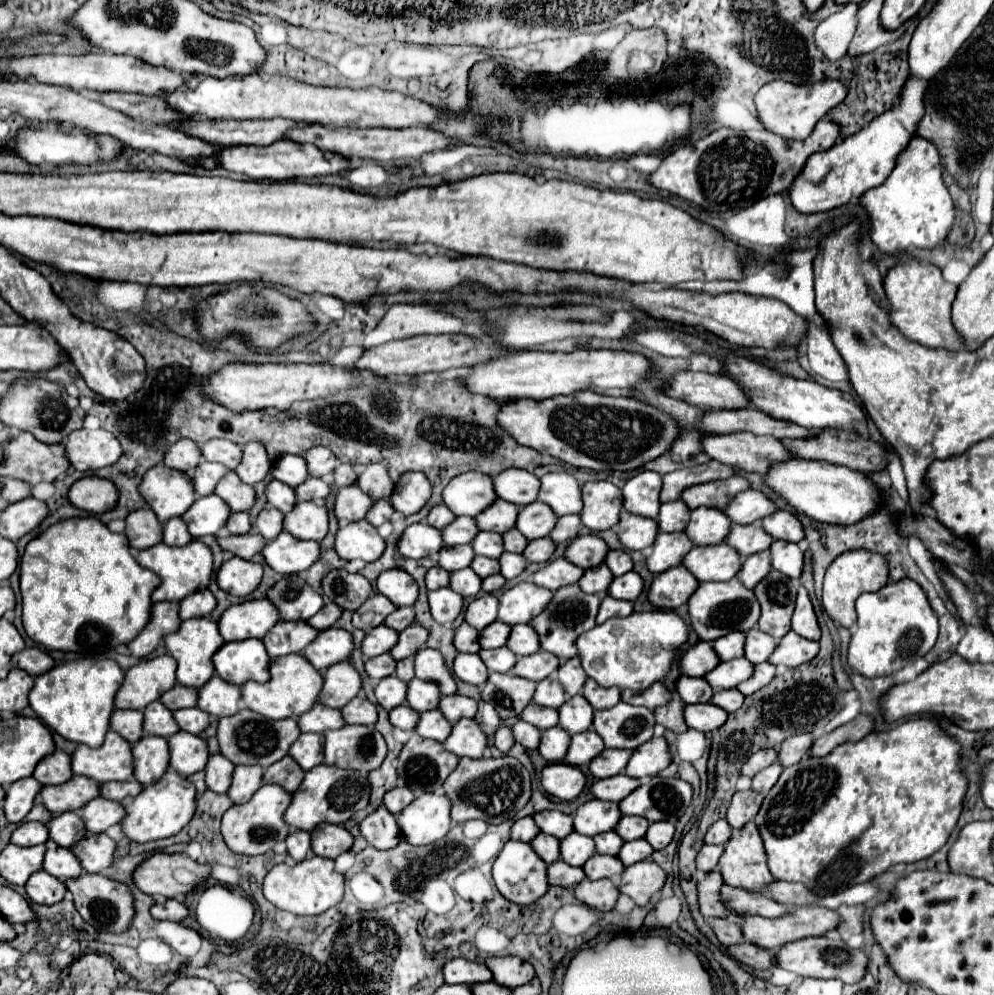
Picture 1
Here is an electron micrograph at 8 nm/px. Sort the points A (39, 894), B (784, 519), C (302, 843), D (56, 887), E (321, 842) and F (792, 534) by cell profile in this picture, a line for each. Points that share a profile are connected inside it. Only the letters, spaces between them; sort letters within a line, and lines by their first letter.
A D
B F
C
E

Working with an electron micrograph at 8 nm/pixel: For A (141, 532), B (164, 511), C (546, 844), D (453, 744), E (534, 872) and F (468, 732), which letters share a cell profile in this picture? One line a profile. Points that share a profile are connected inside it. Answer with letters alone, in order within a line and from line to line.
A
B
C
D F
E

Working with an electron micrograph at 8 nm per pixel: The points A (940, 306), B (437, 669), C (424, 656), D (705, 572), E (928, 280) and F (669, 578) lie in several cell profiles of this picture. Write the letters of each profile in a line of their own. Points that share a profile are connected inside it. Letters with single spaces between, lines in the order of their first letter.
A E
B C
D
F

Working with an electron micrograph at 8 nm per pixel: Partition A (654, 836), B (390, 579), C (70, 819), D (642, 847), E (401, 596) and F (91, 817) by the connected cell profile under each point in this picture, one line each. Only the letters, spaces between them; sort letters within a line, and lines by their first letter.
A
B E
C
D
F

